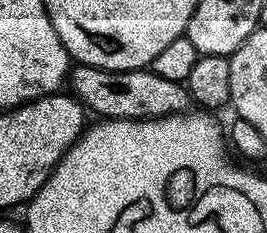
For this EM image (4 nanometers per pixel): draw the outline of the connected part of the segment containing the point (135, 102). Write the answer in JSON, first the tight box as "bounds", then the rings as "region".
{"bounds":[70,64,189,121],"region":[[[73,64],[70,69],[71,96],[75,97],[85,110],[92,109],[100,119],[130,119],[144,121],[148,117],[169,117],[172,113],[183,113],[189,108],[187,88],[181,82],[162,79],[151,68],[130,71],[110,71],[93,65]]]}

